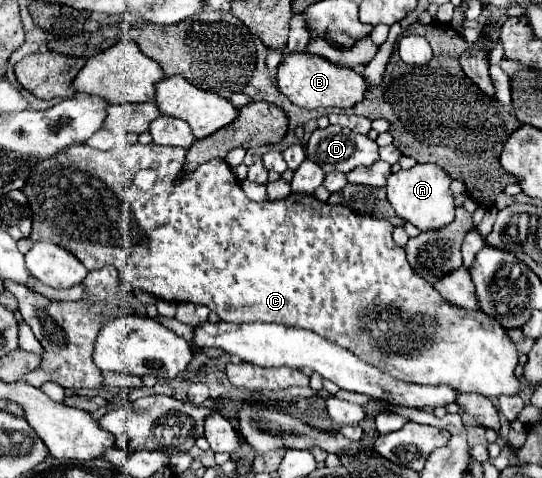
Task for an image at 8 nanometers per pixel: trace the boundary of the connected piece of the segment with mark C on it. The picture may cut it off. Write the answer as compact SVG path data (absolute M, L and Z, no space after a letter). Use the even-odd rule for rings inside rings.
M134 143L128 147L116 147L110 151L98 151L88 145L72 145L66 149L66 153L58 153L50 161L44 161L32 169L32 175L22 189L28 195L30 209L32 209L32 241L50 241L56 245L62 245L68 249L72 255L76 255L90 271L100 269L102 265L110 263L118 269L122 282L128 283L132 289L146 291L158 299L166 301L192 301L192 303L202 303L208 305L210 311L214 311L222 321L232 321L232 323L254 323L254 321L264 321L264 323L282 323L290 327L302 327L318 333L320 337L350 349L358 359L378 367L382 373L392 375L394 379L406 381L406 383L416 383L416 385L452 385L458 389L458 393L480 393L486 397L500 397L500 395L516 395L520 391L520 383L514 377L514 367L518 363L518 351L502 325L488 317L482 311L468 311L462 309L450 301L446 301L430 283L422 281L412 273L412 267L406 261L404 247L400 247L392 239L392 225L386 219L374 219L366 215L354 215L346 205L330 205L324 201L318 201L314 195L304 195L304 193L290 193L286 199L278 201L262 201L256 203L248 199L234 177L232 169L224 159L212 159L202 163L196 171L192 171L180 185L174 185L174 179L180 175L184 165L184 149L182 147L164 147L164 145L142 145ZM144 169L156 171L156 181L153 174L141 174Z

